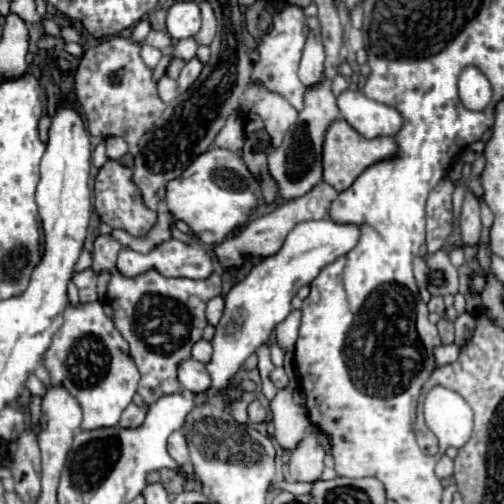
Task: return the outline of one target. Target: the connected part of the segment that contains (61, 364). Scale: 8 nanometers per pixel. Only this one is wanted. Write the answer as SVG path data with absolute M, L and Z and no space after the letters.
M99 302L65 308L65 322L59 328L59 332L55 334L53 344L47 350L43 364L47 366L47 370L51 374L51 384L63 384L79 400L79 404L83 408L83 424L81 424L83 430L117 426L121 412L131 404L131 398L139 384L139 370L129 354L129 346L123 340L123 336L119 334L119 330L113 326L111 318L103 312L103 306Z

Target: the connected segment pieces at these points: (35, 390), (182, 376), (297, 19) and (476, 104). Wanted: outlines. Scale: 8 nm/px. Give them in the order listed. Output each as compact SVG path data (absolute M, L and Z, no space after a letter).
M31 374L27 380L27 390L31 396L43 396L47 392L47 386L41 380L37 380L35 374Z
M185 360L179 366L179 382L191 390L193 394L203 394L207 386L211 386L211 376L207 374L207 368L197 360Z
M285 6L283 10L279 10L273 16L271 34L267 34L259 44L259 62L253 66L255 68L253 80L259 80L271 92L279 92L281 96L285 96L297 110L303 108L303 94L305 94L305 86L299 82L299 76L297 76L297 66L305 44L305 34L303 34L305 22L307 18L301 6Z
M467 66L459 76L459 98L469 110L483 110L489 104L487 76L473 66Z

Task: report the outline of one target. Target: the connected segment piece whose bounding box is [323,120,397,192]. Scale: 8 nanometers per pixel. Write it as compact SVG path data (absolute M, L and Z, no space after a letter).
M335 120L329 128L327 128L327 138L323 142L323 180L327 184L331 184L337 192L347 190L355 178L371 164L391 158L395 156L397 148L395 148L395 140L393 138L373 138L373 140L365 140L361 138L345 120Z

